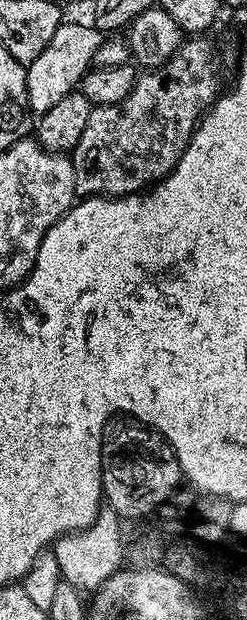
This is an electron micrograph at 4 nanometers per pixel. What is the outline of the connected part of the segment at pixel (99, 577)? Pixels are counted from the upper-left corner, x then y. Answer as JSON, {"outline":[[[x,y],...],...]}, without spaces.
{"outline":[[[107,503],[97,512],[97,519],[87,529],[77,530],[55,541],[51,552],[57,559],[62,580],[82,593],[94,593],[111,575],[124,566],[127,547],[123,545],[122,518]]]}

